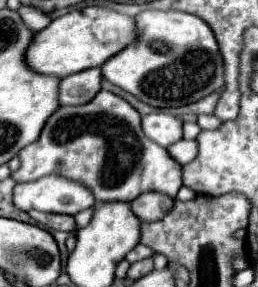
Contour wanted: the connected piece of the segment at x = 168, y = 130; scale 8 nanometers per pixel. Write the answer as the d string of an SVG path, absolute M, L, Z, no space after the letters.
M156 112L142 118L142 130L150 140L166 148L182 138L182 120L164 112Z

